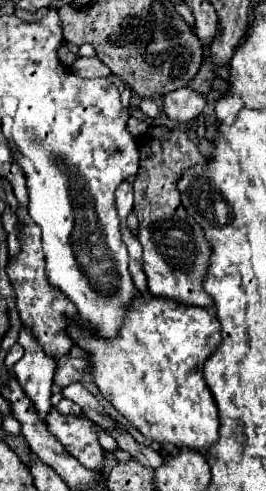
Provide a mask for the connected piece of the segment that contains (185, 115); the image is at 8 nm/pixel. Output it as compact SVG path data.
M180 88L164 96L164 114L176 122L188 122L196 118L204 108L204 96L196 94L194 90Z

